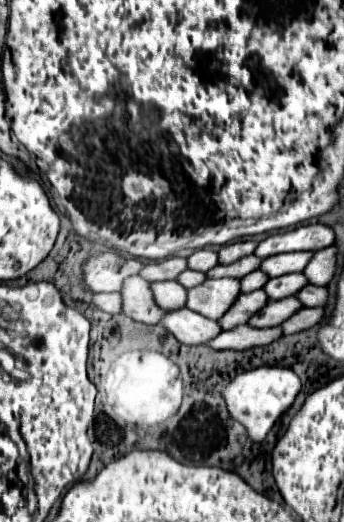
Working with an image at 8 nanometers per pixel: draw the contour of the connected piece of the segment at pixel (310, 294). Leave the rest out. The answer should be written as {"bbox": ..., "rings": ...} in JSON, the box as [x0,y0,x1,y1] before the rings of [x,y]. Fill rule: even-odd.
{"bbox":[294,285,328,307],"rings":[[[306,285],[294,295],[298,301],[302,301],[304,307],[322,307],[326,303],[328,291],[326,287],[316,287],[316,285]]]}

